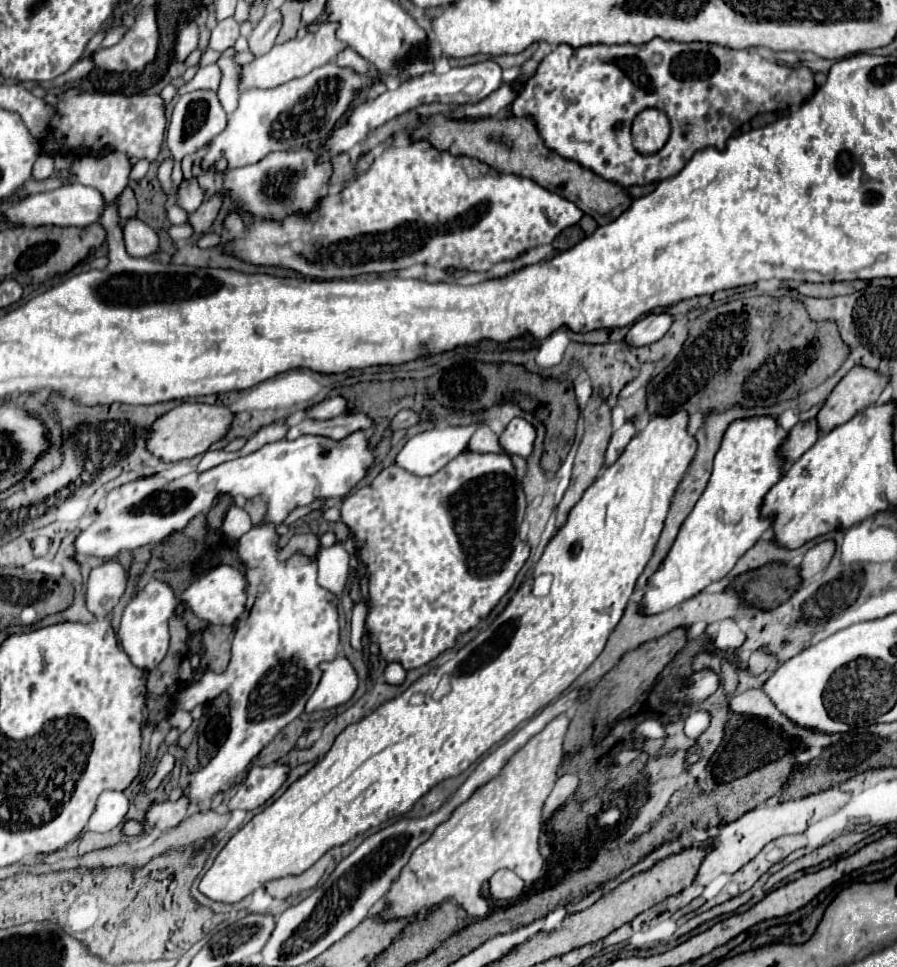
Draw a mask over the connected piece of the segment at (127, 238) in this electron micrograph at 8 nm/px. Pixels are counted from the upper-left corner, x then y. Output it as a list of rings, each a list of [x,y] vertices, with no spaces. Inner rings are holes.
[[[128,217],[124,223],[124,243],[132,257],[150,257],[158,251],[158,235],[138,217]]]

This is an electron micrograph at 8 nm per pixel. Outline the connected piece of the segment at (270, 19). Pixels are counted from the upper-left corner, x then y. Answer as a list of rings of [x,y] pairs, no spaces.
[[[270,9],[262,17],[262,21],[256,25],[256,29],[252,31],[252,35],[248,39],[248,45],[250,45],[250,51],[254,53],[254,57],[260,57],[272,49],[274,39],[280,31],[280,25],[282,25],[282,15],[278,9]]]

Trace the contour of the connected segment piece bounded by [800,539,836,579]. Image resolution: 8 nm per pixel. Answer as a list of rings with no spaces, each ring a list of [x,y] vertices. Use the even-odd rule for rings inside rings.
[[[830,539],[814,545],[814,547],[804,555],[804,561],[802,561],[802,565],[800,565],[800,567],[802,567],[802,569],[800,569],[802,579],[808,579],[808,577],[812,577],[814,573],[826,569],[826,565],[830,563],[834,551],[836,551],[836,543],[830,541]]]

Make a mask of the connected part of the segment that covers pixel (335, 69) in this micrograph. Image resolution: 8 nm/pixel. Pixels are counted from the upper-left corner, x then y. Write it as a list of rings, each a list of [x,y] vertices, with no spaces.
[[[328,63],[274,89],[244,91],[238,109],[228,119],[228,127],[210,143],[208,153],[202,157],[200,169],[214,173],[220,181],[226,173],[214,169],[220,159],[228,161],[228,169],[236,169],[262,161],[270,151],[292,151],[308,143],[320,143],[346,113],[354,93],[360,91],[362,85],[364,79],[354,69]]]

